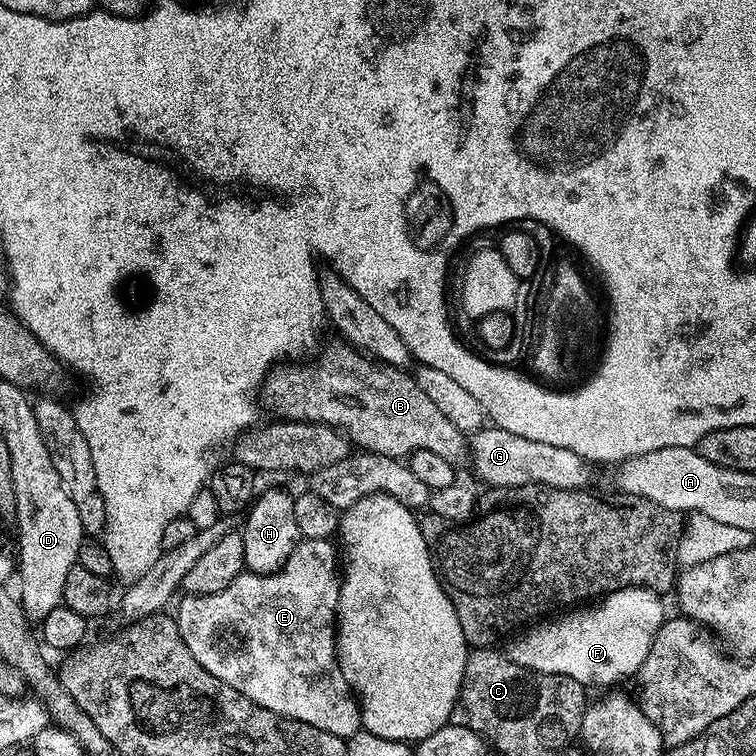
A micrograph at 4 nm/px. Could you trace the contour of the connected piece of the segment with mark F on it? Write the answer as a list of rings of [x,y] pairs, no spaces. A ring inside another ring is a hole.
[[[620,588],[591,606],[577,607],[572,616],[556,614],[551,617],[552,624],[533,623],[524,630],[529,632],[521,631],[515,637],[517,640],[506,648],[506,655],[532,672],[562,674],[585,686],[612,684],[631,672],[632,675],[639,673],[646,662],[654,638],[666,619],[660,600],[663,599],[649,588]]]

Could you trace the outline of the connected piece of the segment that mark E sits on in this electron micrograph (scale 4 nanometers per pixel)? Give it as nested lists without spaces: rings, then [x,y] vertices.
[[[301,539],[296,549],[290,554],[290,558],[276,572],[268,572],[265,576],[260,576],[256,572],[243,571],[238,578],[234,578],[234,582],[230,582],[230,586],[226,586],[226,590],[218,590],[214,594],[195,594],[185,595],[185,600],[177,606],[174,611],[174,619],[178,630],[182,634],[182,642],[186,642],[186,646],[190,650],[190,654],[194,654],[194,658],[198,658],[198,662],[206,670],[210,670],[210,674],[214,674],[214,678],[221,684],[229,684],[234,686],[234,690],[238,690],[246,698],[250,698],[258,706],[262,706],[266,710],[270,710],[279,716],[285,716],[291,720],[298,722],[306,722],[306,726],[314,726],[318,730],[326,730],[326,734],[334,734],[335,736],[343,736],[345,738],[361,731],[360,722],[360,705],[355,696],[352,694],[351,686],[346,682],[346,678],[342,674],[340,664],[336,661],[336,638],[334,635],[334,625],[336,623],[336,607],[338,606],[338,598],[340,597],[341,577],[338,575],[338,560],[332,557],[331,539],[327,540],[306,540]]]

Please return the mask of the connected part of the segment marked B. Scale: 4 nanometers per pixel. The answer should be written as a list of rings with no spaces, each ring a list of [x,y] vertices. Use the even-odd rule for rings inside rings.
[[[339,342],[340,344],[328,344],[324,349],[319,349],[320,357],[316,360],[316,368],[300,368],[299,363],[296,362],[284,362],[279,366],[273,367],[272,371],[268,373],[264,378],[262,385],[262,404],[269,408],[272,412],[277,412],[277,417],[284,420],[302,420],[310,424],[329,424],[331,428],[339,428],[346,430],[346,435],[353,445],[356,444],[368,454],[375,454],[380,458],[406,458],[414,450],[430,450],[433,454],[438,454],[442,458],[446,458],[446,462],[460,466],[463,465],[464,460],[467,461],[470,456],[470,444],[466,439],[465,433],[458,430],[458,426],[454,426],[454,422],[449,422],[446,419],[446,414],[442,414],[442,410],[438,410],[438,406],[434,406],[434,402],[430,402],[425,392],[422,391],[422,386],[416,384],[415,375],[409,374],[403,367],[392,367],[389,364],[383,364],[377,362],[375,359],[369,358],[363,351],[357,347],[353,347],[347,342]]]

